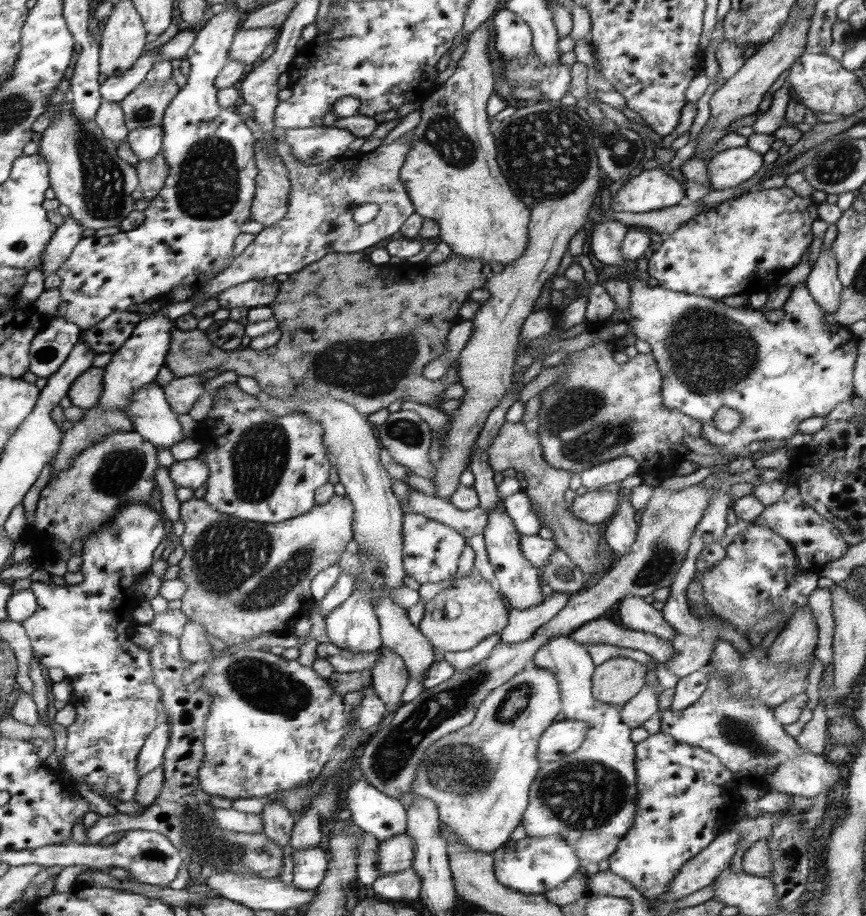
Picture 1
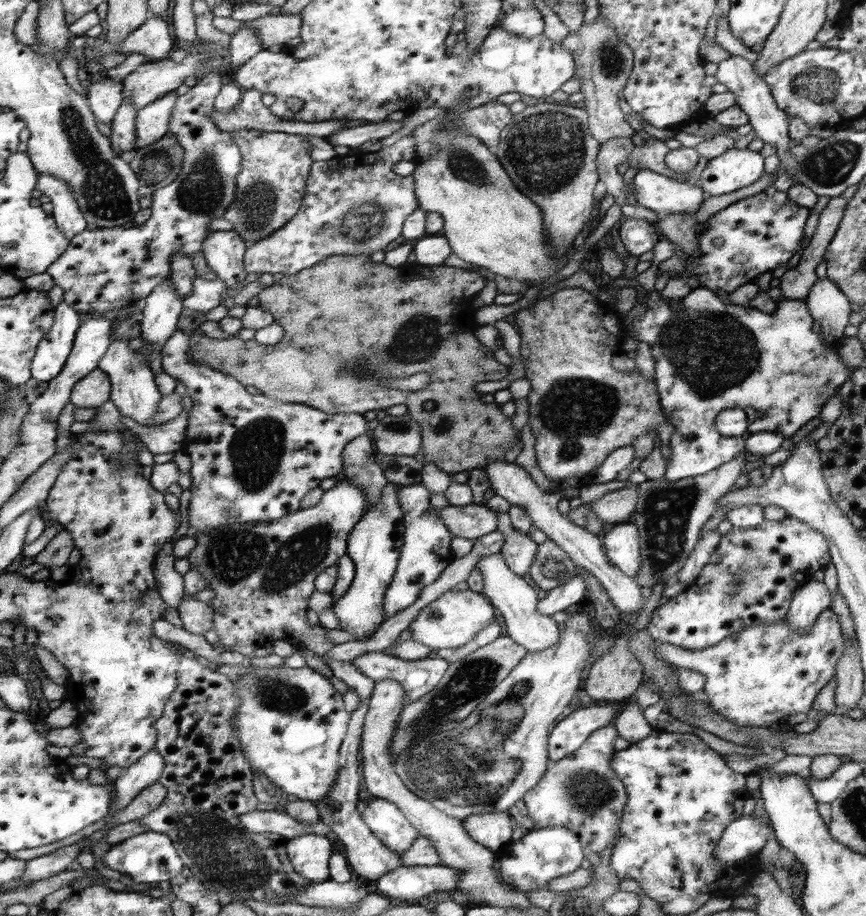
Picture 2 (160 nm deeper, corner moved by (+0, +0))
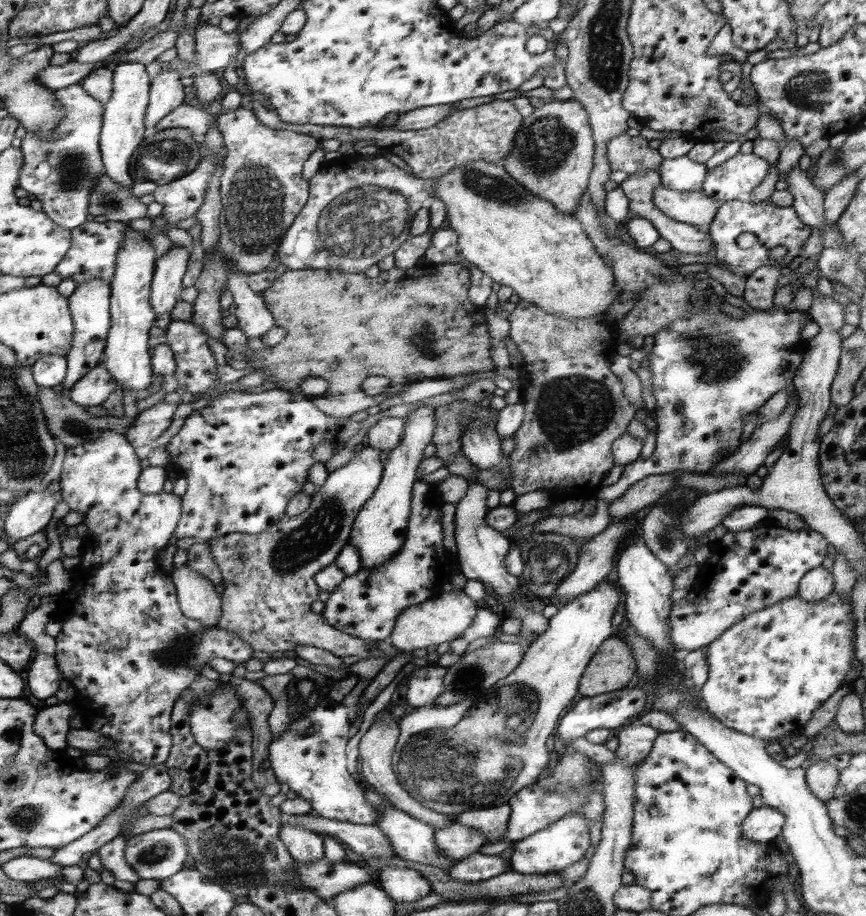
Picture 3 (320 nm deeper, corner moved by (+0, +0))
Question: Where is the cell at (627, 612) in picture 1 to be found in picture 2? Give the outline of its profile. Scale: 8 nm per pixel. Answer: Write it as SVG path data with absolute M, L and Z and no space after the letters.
M496 459L495 461L486 463L482 469L487 474L494 495L506 499L510 505L521 506L531 518L534 528L542 530L548 539L556 542L564 552L567 552L569 559L577 567L584 567L602 583L602 588L606 590L610 600L621 612L623 618L629 622L635 620L635 617L638 616L639 611L647 601L640 593L641 586L632 577L624 574L608 560L602 538L600 539L593 532L588 532L585 528L580 528L557 509L560 499L564 495L569 496L573 494L573 492L566 489L562 492L556 492L556 494L544 492L544 490L540 490L538 484L530 477L530 473L521 465L508 463L504 459Z

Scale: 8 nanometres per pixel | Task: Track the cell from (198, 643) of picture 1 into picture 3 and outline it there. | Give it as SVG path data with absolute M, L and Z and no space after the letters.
M188 564L174 567L170 577L182 612L208 628L216 628L221 617L221 596L216 585Z

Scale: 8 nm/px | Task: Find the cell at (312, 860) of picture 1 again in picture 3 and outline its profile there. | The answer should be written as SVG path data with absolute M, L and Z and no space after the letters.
M287 824L282 827L281 840L292 854L294 862L312 864L325 857L322 836L312 830L306 830L304 825Z

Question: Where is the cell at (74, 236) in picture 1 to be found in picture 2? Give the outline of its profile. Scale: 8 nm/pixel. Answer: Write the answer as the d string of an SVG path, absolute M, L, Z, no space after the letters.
M38 173L37 189L50 198L52 213L58 228L72 241L79 232L85 231L88 221L79 202L69 187L60 177L50 173Z

